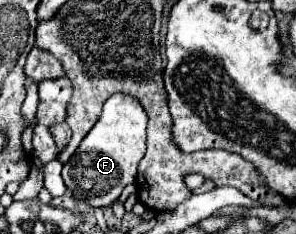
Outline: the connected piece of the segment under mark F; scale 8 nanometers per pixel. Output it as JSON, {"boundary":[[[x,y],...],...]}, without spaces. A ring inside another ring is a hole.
{"boundary":[[[116,93],[104,103],[104,109],[102,109],[98,123],[90,129],[90,133],[80,143],[78,151],[70,157],[70,161],[64,163],[64,169],[62,169],[64,185],[68,187],[68,191],[72,191],[78,197],[80,203],[88,203],[90,207],[100,207],[100,209],[110,207],[114,201],[118,201],[118,197],[126,185],[136,183],[138,161],[146,153],[146,121],[148,119],[146,119],[144,107],[130,95]]]}

